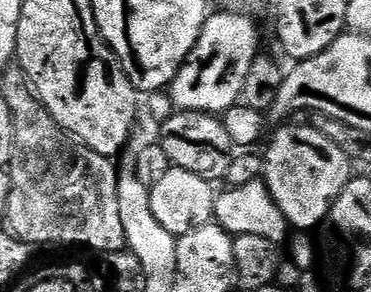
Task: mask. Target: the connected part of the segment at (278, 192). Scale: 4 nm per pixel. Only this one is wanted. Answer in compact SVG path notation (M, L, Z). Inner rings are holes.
M282 126L278 133L274 136L274 141L270 144L270 149L267 152L264 152L264 179L266 181L266 185L268 186L268 190L272 194L272 198L276 202L276 206L280 206L280 210L284 214L284 218L287 222L290 223L291 229L294 230L314 230L314 227L317 226L321 220L325 221L327 217L330 215L330 208L336 202L336 198L342 191L344 190L344 186L346 185L346 181L351 179L352 171L350 172L350 167L352 167L351 161L348 157L342 153L340 150L340 146L336 146L336 142L332 142L328 138L324 138L324 134L320 134L317 130L315 130L312 126L306 126L306 128L286 128L290 126Z

